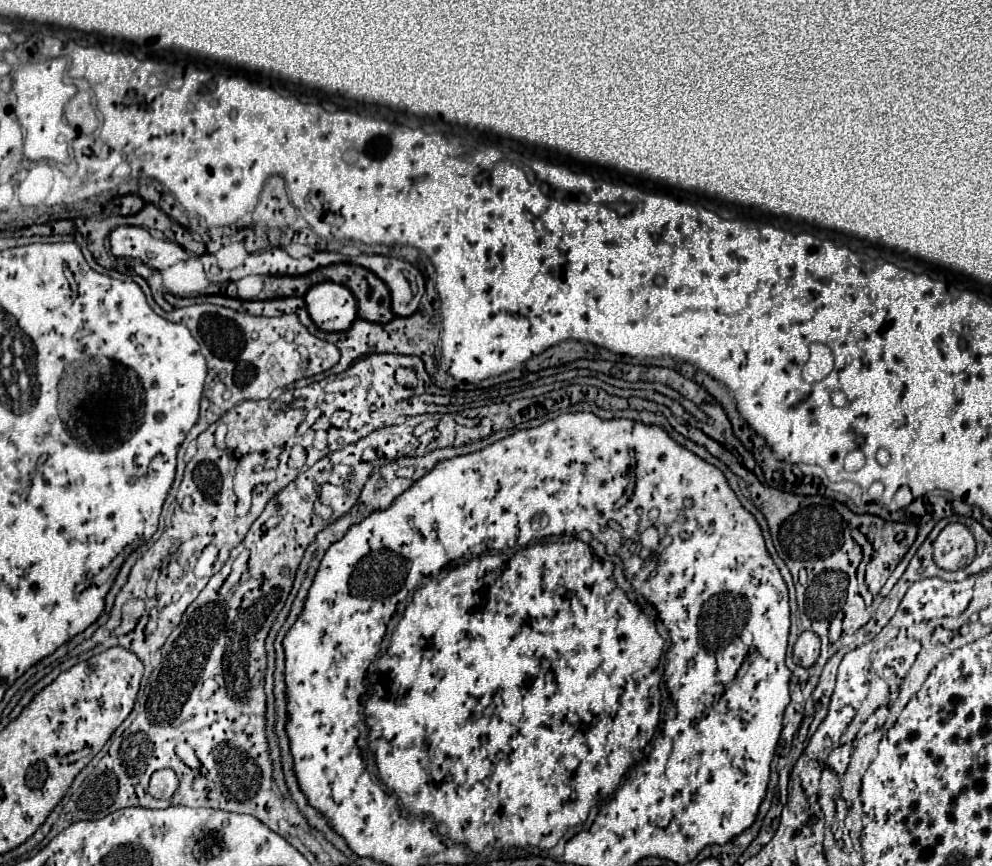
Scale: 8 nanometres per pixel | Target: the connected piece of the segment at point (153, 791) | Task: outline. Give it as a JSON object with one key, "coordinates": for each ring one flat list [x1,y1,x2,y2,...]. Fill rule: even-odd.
{"coordinates":[[158,769,148,785,148,793,156,799,170,799,178,789,178,777,172,769]]}

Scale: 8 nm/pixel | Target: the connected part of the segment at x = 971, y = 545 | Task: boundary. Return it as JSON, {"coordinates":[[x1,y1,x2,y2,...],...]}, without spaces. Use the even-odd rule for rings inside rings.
{"coordinates":[[946,525,934,541,934,563,946,571,958,571,972,563,976,555,976,541,966,525]]}

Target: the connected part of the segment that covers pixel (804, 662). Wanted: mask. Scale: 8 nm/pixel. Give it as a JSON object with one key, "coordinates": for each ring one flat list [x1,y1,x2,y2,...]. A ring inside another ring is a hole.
{"coordinates":[[814,631,800,633,796,645,794,645,794,663,802,667,812,667,820,655,820,637,814,635]]}

